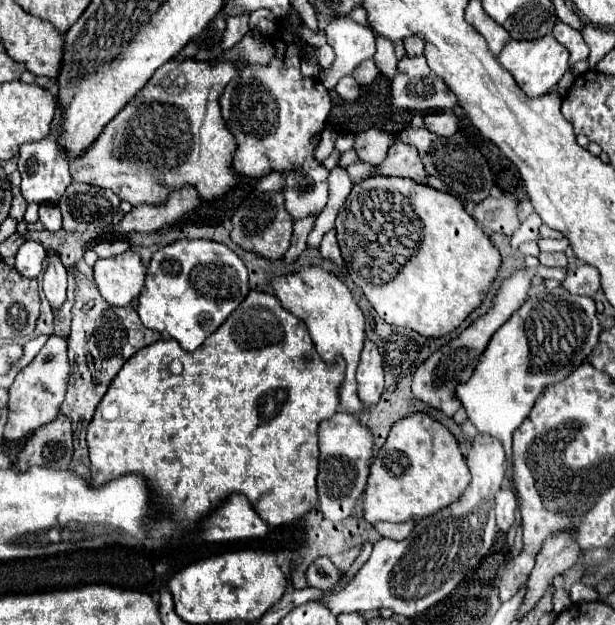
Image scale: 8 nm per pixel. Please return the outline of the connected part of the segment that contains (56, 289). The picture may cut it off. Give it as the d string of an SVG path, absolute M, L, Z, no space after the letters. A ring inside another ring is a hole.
M46 251L48 267L44 271L42 291L52 307L60 307L66 301L66 267L56 251Z

